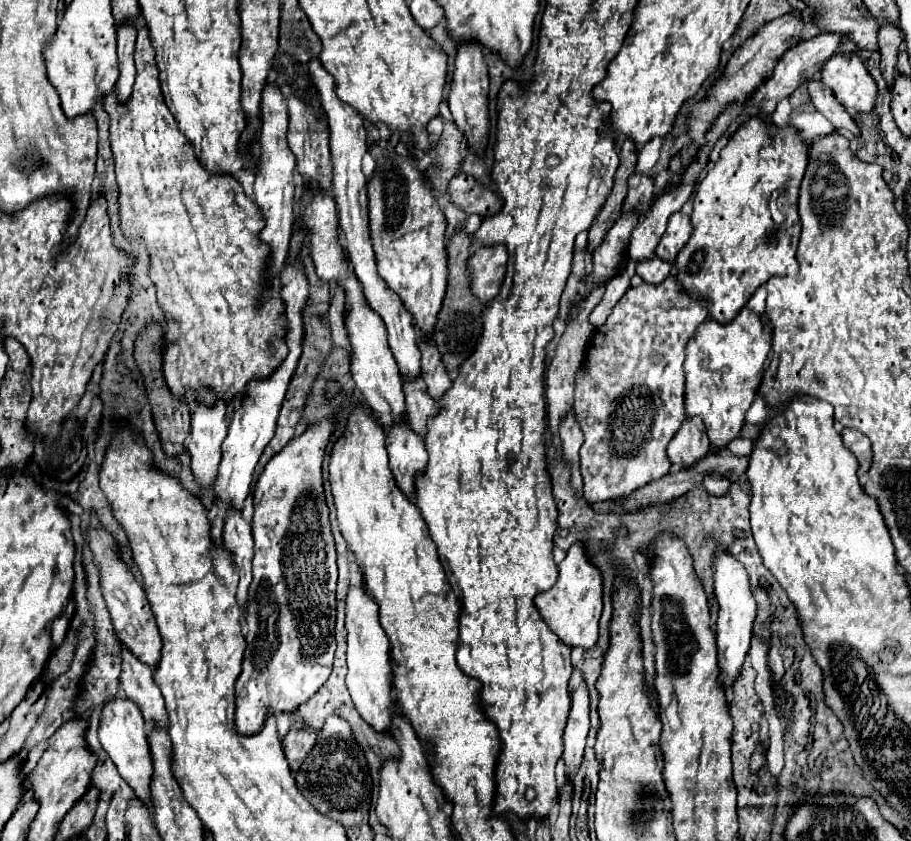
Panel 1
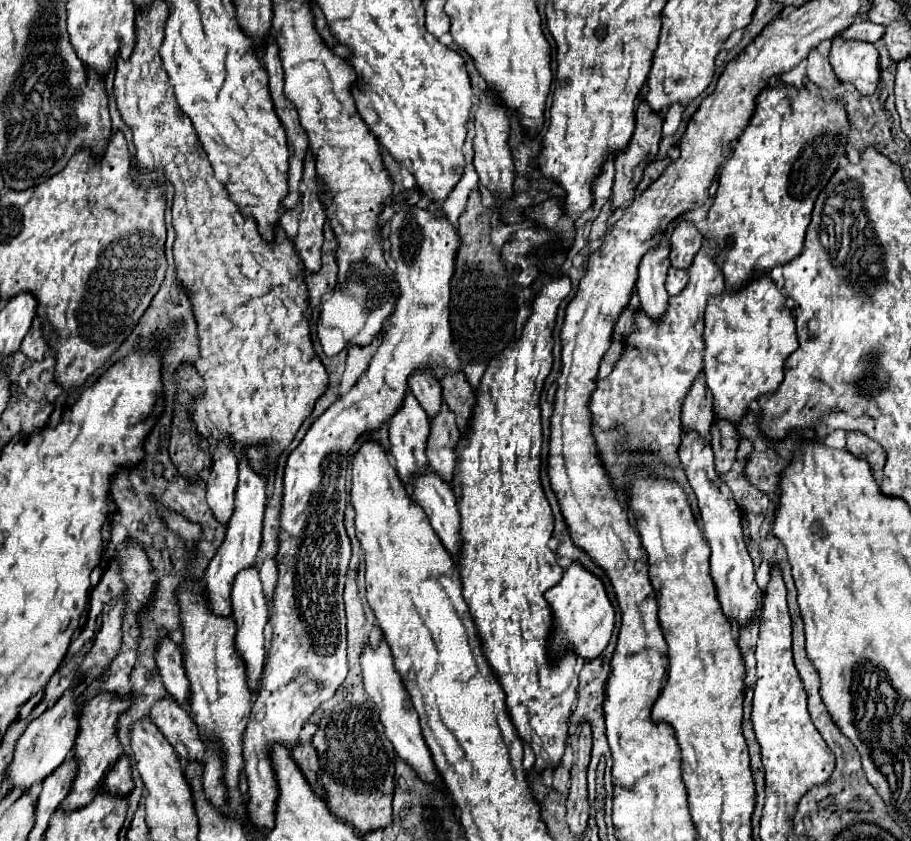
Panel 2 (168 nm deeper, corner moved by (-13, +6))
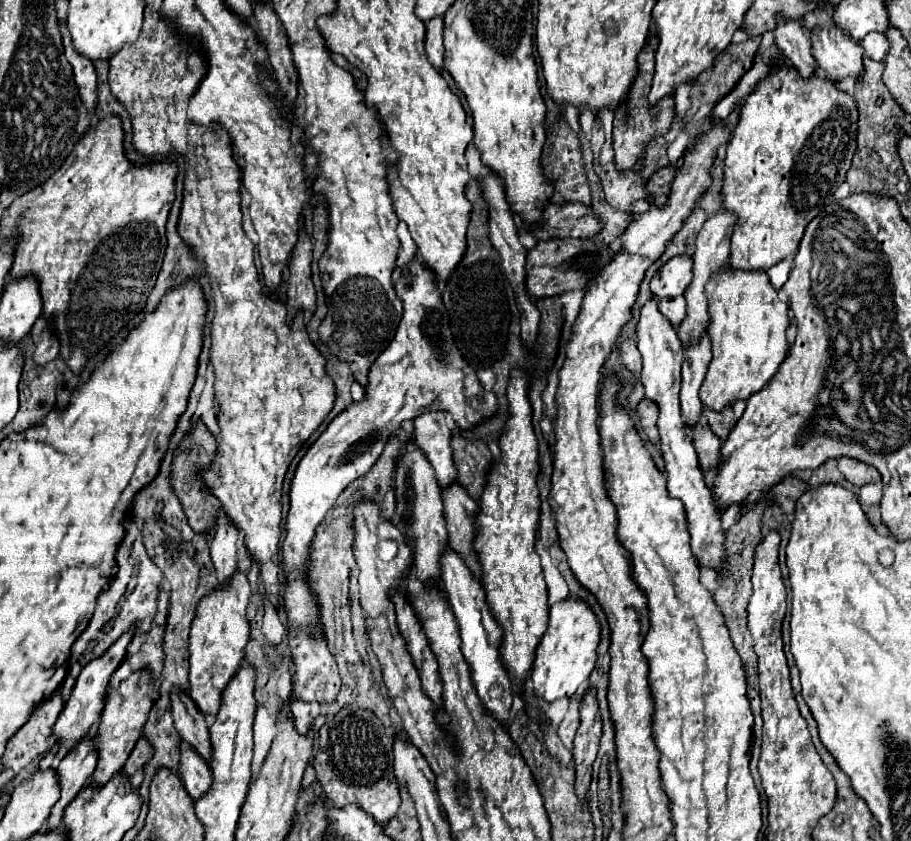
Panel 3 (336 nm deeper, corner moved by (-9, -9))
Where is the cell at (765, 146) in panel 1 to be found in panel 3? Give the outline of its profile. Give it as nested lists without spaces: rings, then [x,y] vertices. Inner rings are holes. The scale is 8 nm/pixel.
[[[781,64],[779,68],[771,70],[763,80],[759,80],[759,84],[755,86],[755,90],[745,98],[741,112],[739,112],[739,122],[735,126],[735,132],[731,134],[731,140],[727,144],[727,156],[725,156],[725,180],[723,180],[723,208],[735,212],[739,218],[735,222],[735,232],[733,232],[733,248],[731,248],[731,256],[729,256],[729,264],[733,270],[769,270],[771,266],[775,266],[777,262],[781,262],[785,256],[795,256],[799,242],[803,238],[803,232],[807,228],[807,224],[821,212],[821,208],[831,202],[833,192],[839,188],[839,184],[845,182],[845,174],[849,170],[851,158],[855,154],[857,148],[857,104],[853,100],[851,94],[845,94],[841,90],[837,90],[835,82],[831,80],[823,80],[817,74],[809,76],[809,78],[801,78],[797,68],[789,66],[789,64]]]

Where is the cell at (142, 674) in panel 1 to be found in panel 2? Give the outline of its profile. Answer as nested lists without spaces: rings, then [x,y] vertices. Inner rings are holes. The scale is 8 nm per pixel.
[[[171,695],[155,701],[149,717],[161,729],[171,747],[179,753],[179,757],[195,757],[197,761],[205,759],[205,745],[199,741],[191,715]]]

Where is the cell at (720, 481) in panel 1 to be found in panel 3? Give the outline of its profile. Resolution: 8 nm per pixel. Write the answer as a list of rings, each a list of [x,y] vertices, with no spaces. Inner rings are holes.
[[[701,414],[699,420],[689,426],[693,432],[693,444],[695,444],[695,452],[699,456],[699,464],[703,470],[709,468],[717,468],[719,462],[719,448],[721,448],[721,440],[711,432],[707,418]]]

